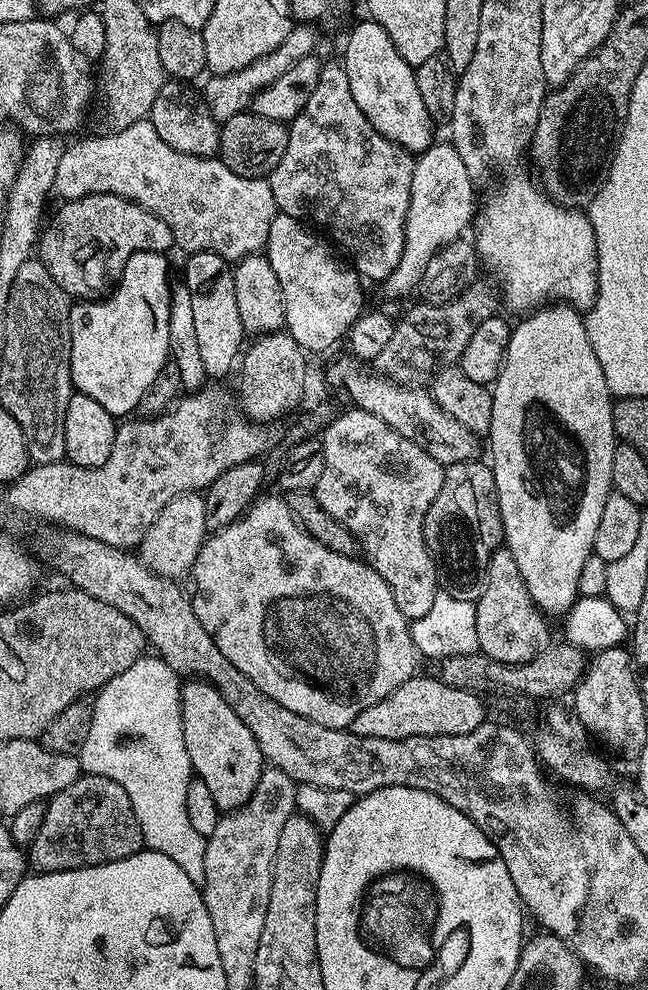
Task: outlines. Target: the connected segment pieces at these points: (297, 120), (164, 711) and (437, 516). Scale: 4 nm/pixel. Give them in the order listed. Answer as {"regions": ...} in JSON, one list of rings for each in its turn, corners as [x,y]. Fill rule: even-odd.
{"regions":[[[[325,63],[320,69],[318,86],[314,86],[314,94],[310,94],[306,106],[290,121],[288,145],[286,146],[286,154],[282,154],[282,162],[278,162],[278,166],[274,166],[274,170],[266,179],[274,194],[274,202],[279,211],[298,221],[311,222],[317,229],[325,228],[329,232],[327,235],[330,237],[331,243],[333,245],[340,244],[339,251],[347,257],[351,267],[355,268],[365,281],[380,280],[380,282],[384,282],[387,281],[388,275],[400,265],[400,259],[404,253],[404,227],[406,226],[406,214],[410,210],[410,182],[414,182],[415,165],[413,153],[406,151],[405,148],[394,142],[390,142],[390,138],[382,138],[382,134],[378,134],[378,130],[374,130],[374,126],[370,126],[366,114],[362,114],[362,110],[358,110],[358,102],[354,102],[354,94],[350,94],[350,82],[346,82],[346,70],[343,63]]],[[[155,654],[140,657],[130,670],[122,670],[118,678],[110,678],[95,693],[92,705],[90,734],[78,754],[81,769],[90,775],[113,779],[126,790],[134,815],[141,828],[145,849],[166,854],[197,886],[206,882],[207,839],[190,826],[186,818],[186,790],[194,778],[190,754],[186,754],[186,738],[182,734],[182,706],[180,705],[181,677]]],[[[479,459],[449,464],[442,490],[426,510],[424,545],[436,567],[439,587],[454,598],[475,601],[486,586],[486,566],[501,547],[504,527],[491,467]]]]}

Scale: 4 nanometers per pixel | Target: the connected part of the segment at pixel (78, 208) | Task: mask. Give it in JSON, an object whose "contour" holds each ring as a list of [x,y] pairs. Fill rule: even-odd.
{"contour":[[[90,194],[86,198],[65,200],[59,206],[56,217],[49,224],[47,221],[38,241],[38,259],[69,298],[91,301],[97,295],[96,288],[107,280],[120,279],[126,262],[134,254],[167,253],[173,247],[170,226],[133,200],[114,194]]]}

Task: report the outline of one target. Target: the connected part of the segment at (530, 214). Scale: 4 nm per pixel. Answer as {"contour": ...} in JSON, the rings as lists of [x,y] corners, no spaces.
{"contour":[[[508,188],[485,206],[475,225],[479,263],[492,267],[504,287],[503,303],[519,314],[527,314],[549,302],[563,302],[577,310],[587,310],[595,302],[598,290],[592,224],[581,209],[579,212],[576,208],[563,208],[540,192],[534,188]]]}

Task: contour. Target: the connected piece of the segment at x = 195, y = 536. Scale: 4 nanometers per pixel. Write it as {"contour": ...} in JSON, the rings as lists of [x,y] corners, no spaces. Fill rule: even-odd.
{"contour":[[[184,492],[171,500],[146,530],[138,545],[140,561],[154,574],[179,581],[180,576],[187,577],[191,573],[209,532],[203,495],[200,492]]]}

